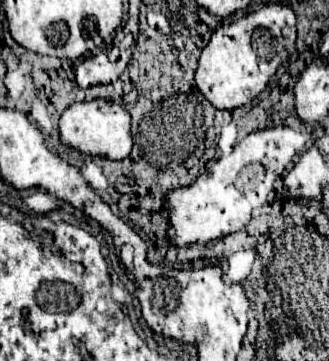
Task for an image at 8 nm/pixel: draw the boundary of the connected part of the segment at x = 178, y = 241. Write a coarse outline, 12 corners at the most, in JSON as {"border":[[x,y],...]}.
{"border":[[252,132],[166,194],[168,244],[242,230],[308,132]]}

